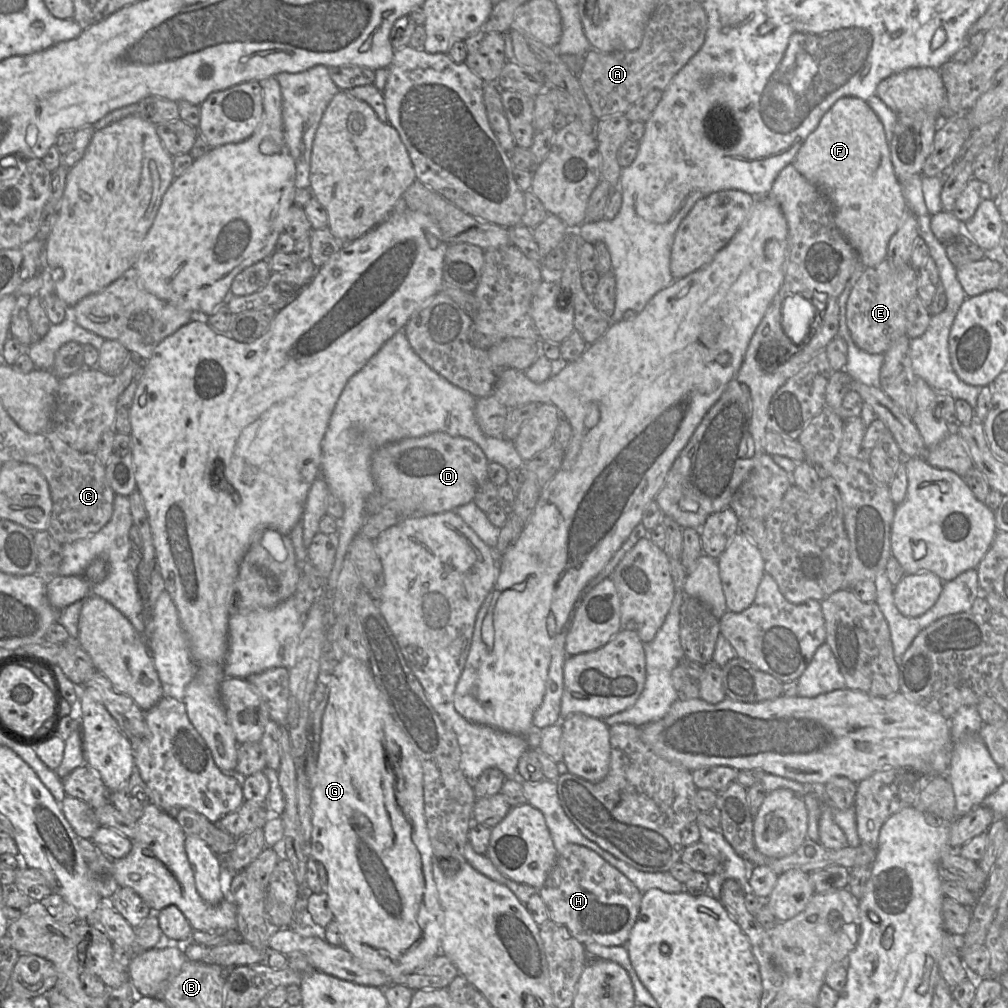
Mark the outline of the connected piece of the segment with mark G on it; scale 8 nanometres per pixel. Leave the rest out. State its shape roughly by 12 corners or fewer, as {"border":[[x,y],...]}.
{"border":[[338,661],[311,794],[343,947],[441,951],[423,770],[368,663]]}

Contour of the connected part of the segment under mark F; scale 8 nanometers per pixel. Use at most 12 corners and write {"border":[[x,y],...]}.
{"border":[[838,99],[792,163],[863,265],[907,203],[884,126]]}

